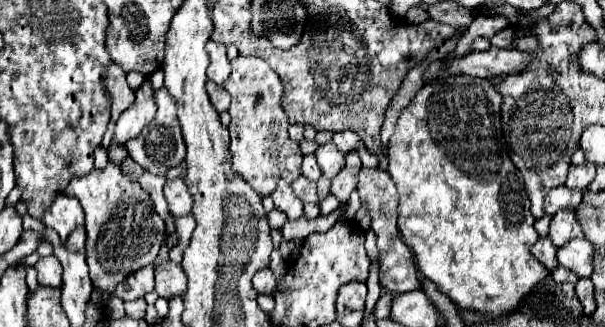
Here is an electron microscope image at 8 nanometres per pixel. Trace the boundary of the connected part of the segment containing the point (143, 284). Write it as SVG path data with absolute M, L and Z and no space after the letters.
M144 267L140 271L136 271L134 275L128 275L126 281L122 281L116 287L114 295L124 301L134 301L138 297L144 297L150 291L154 291L154 269Z

